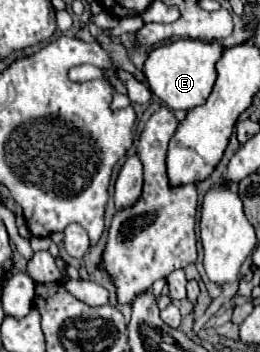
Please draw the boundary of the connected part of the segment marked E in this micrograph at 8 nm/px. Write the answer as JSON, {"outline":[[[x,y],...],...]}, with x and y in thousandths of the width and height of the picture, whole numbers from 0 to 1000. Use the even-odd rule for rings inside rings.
{"outline":[[[673,111],[658,122],[612,128],[573,151],[558,173],[558,219],[588,253],[588,264],[650,304],[650,310],[704,310],[727,315],[758,298],[781,298],[812,270],[827,213],[827,179],[850,162],[842,122],[781,122],[742,111]]]}

